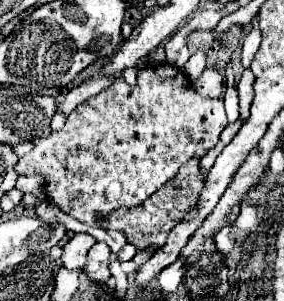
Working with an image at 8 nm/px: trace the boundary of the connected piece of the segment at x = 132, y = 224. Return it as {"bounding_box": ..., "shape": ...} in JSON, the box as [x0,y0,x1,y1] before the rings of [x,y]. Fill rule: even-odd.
{"bounding_box":[101,157,207,251],"shape":[[[193,157],[191,161],[187,161],[187,163],[183,163],[179,167],[177,175],[173,179],[169,179],[167,185],[163,185],[163,189],[159,189],[157,193],[147,197],[147,201],[143,201],[143,205],[119,207],[119,209],[111,211],[107,217],[103,217],[101,229],[117,229],[117,231],[121,231],[127,237],[127,243],[135,245],[137,251],[147,249],[147,247],[157,247],[159,249],[159,247],[165,245],[169,231],[175,225],[179,225],[183,221],[183,217],[191,209],[195,209],[205,181],[207,181],[207,175],[201,173],[199,159]]]}

